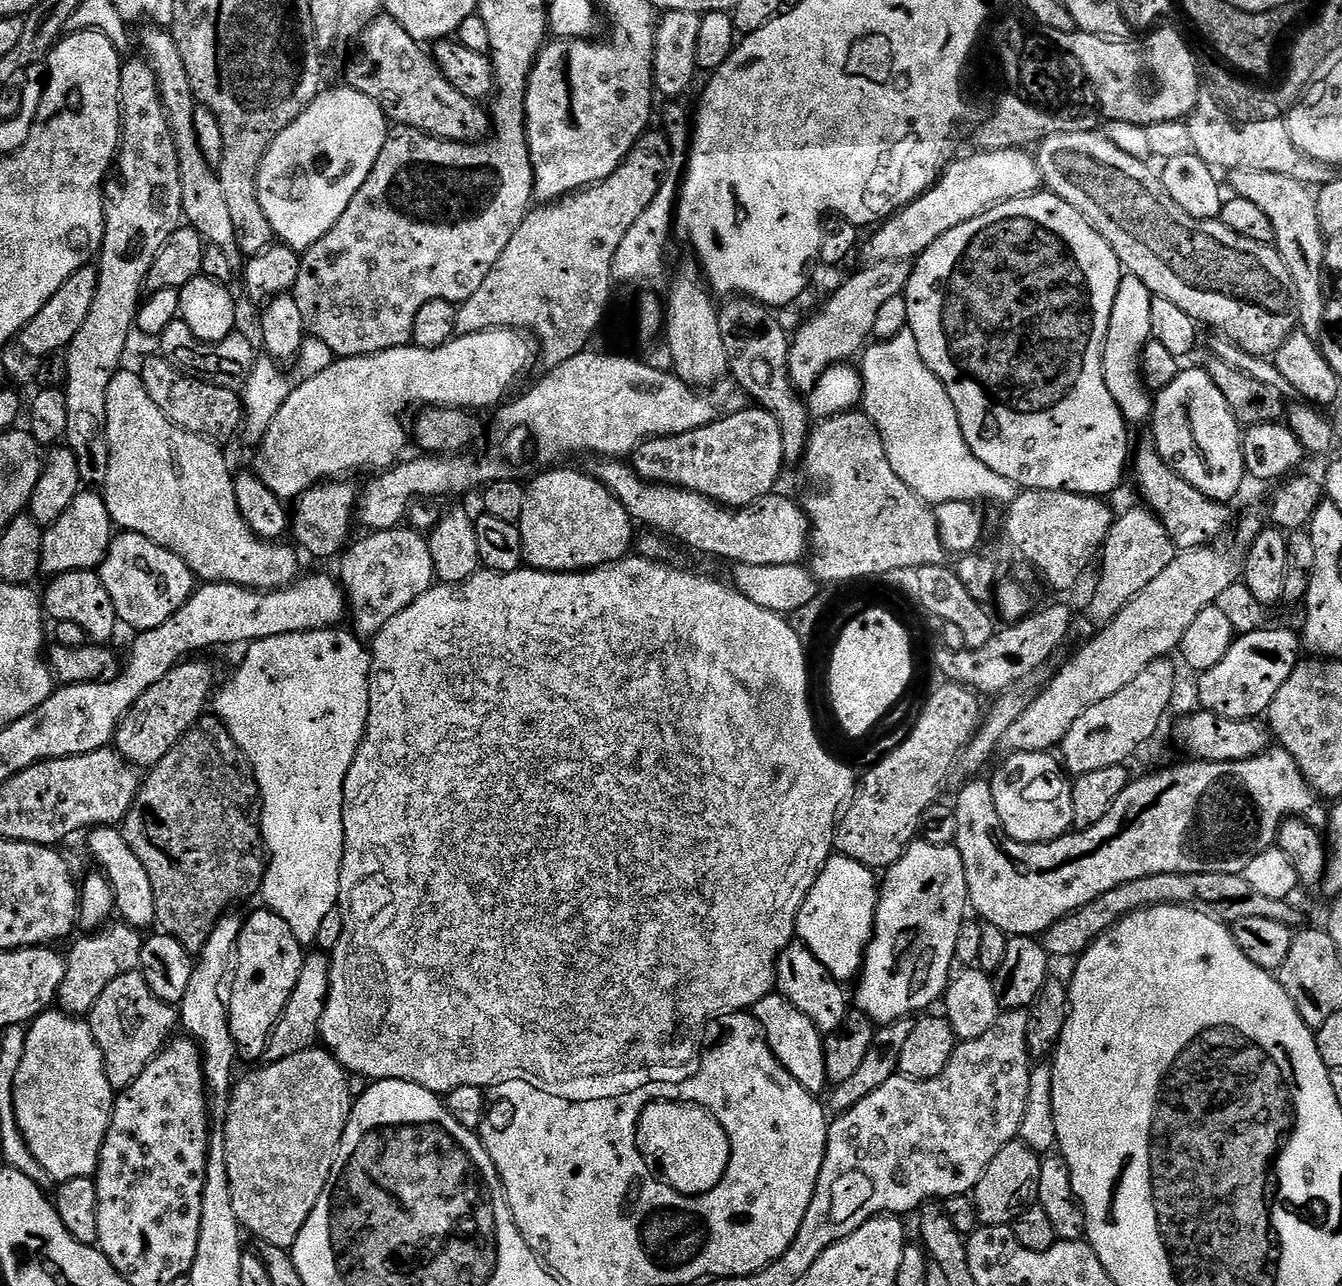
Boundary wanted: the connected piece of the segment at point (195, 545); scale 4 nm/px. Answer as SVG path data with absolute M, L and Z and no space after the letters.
M139 371L116 372L110 382L110 390L106 390L106 438L108 469L102 495L117 529L142 534L150 538L150 542L178 554L194 575L209 584L237 584L243 588L275 590L288 587L301 575L295 547L287 548L284 542L259 539L242 518L238 498L234 498L234 472L228 469L228 460L220 449L223 447L207 436L190 434L174 426L174 422L154 406L154 398L146 394Z

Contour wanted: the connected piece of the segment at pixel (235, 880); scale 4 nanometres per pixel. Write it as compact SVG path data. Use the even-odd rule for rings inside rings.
M215 714L201 716L200 721L172 747L170 754L166 754L166 758L162 758L162 762L155 764L143 777L140 792L126 814L122 831L130 850L134 850L138 862L142 862L142 866L146 866L146 874L150 874L150 886L154 886L157 925L162 929L163 935L178 938L178 942L182 942L188 952L198 954L202 946L206 946L206 938L210 938L212 927L218 923L225 910L231 909L228 908L231 904L236 904L239 900L248 900L255 892L257 895L263 889L266 849L264 836L260 833L260 805L260 791L254 778L254 770L246 754L242 754L238 742L234 742L230 730L226 730L226 726Z

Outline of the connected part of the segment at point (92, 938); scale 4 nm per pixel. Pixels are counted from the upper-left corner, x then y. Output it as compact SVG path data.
M112 922L103 930L92 930L66 952L66 978L62 978L62 986L56 999L59 1011L77 1018L87 1017L94 1002L102 995L102 990L114 982L114 978L122 978L122 974L130 974L140 967L142 946L145 937L137 929L123 922Z

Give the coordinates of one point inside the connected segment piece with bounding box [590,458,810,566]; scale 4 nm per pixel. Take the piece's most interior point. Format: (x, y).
(773, 531)

